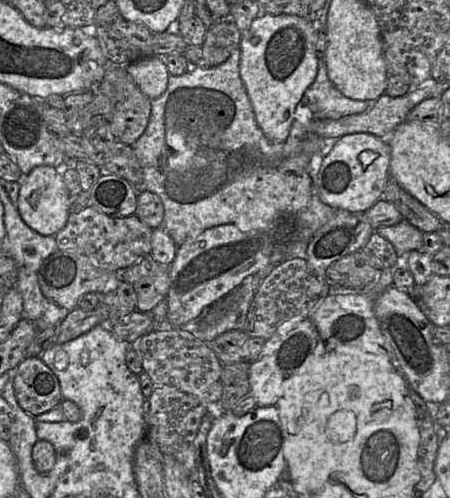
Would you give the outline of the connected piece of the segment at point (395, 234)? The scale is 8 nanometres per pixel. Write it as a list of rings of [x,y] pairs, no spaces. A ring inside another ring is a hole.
[[[406,220],[396,225],[379,227],[375,233],[393,245],[401,262],[407,254],[412,251],[420,251],[423,246],[423,233]]]

